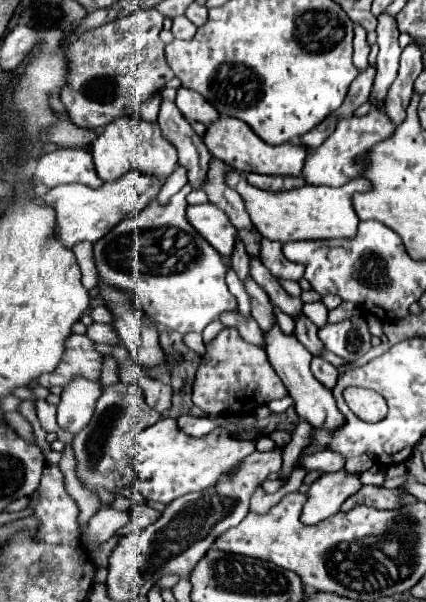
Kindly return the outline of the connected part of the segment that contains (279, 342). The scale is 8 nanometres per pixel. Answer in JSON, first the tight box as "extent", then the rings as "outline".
{"extent":[264,306,344,429],"outline":[[[273,306],[273,308],[278,323],[274,323],[268,331],[264,331],[264,351],[266,351],[268,361],[272,363],[274,371],[278,373],[282,383],[286,385],[290,397],[294,399],[296,413],[300,417],[308,419],[310,425],[318,427],[318,429],[336,429],[336,427],[340,427],[344,423],[344,417],[340,415],[340,411],[336,407],[332,391],[322,387],[322,383],[318,383],[318,379],[314,379],[314,375],[310,371],[312,355],[310,355],[310,351],[306,351],[306,347],[302,347],[302,343],[298,343],[298,339],[294,339],[294,319],[282,312],[278,307]]]}

